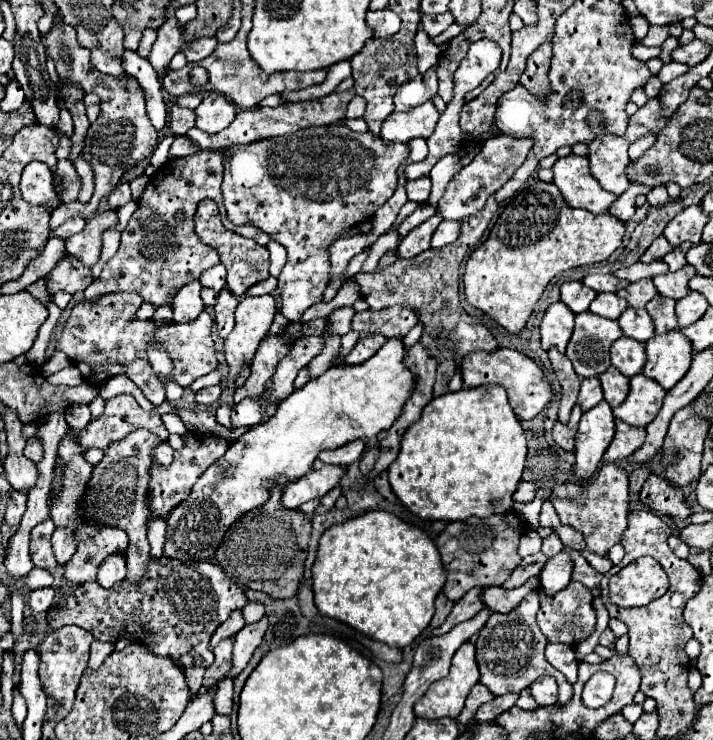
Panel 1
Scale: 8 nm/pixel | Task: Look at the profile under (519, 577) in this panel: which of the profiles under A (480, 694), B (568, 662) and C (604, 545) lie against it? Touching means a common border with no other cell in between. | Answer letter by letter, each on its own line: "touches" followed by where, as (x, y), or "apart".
A: apart
B: apart
C: apart

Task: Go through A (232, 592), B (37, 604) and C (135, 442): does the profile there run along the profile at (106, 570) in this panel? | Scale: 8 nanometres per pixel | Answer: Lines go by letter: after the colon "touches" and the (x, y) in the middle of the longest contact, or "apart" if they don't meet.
A: touches (111, 586)
B: apart
C: touches (126, 563)

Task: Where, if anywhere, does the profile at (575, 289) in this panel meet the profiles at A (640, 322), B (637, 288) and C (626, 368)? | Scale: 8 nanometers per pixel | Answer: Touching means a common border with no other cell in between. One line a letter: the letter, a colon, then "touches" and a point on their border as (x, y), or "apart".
A: apart
B: apart
C: apart

